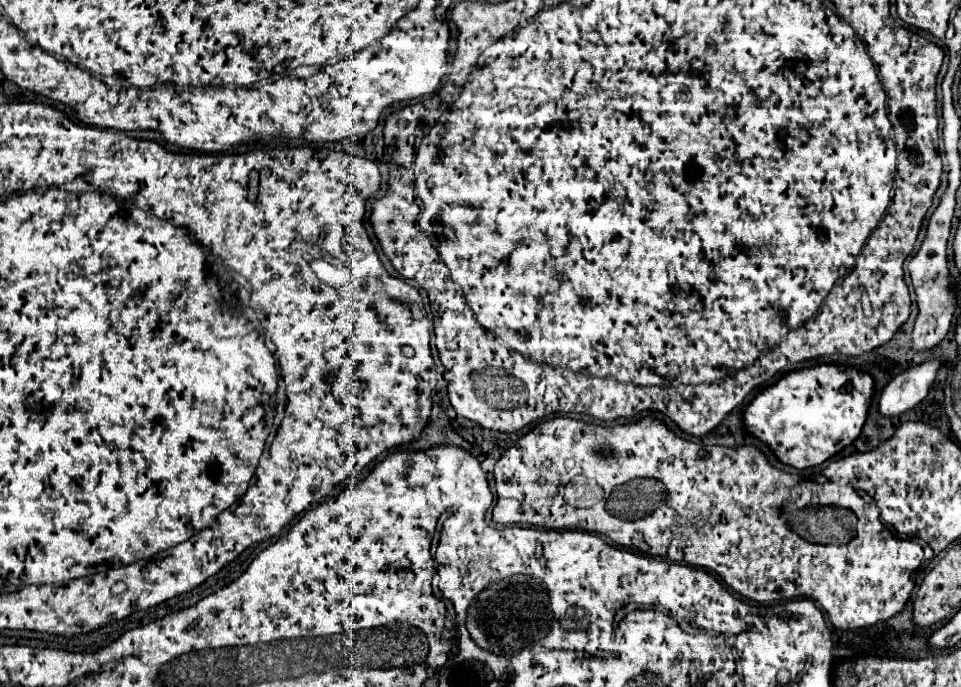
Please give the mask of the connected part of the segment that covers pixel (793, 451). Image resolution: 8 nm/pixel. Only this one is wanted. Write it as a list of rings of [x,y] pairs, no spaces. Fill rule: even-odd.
[[[820,364],[788,372],[780,382],[760,390],[742,410],[744,430],[764,442],[774,456],[798,470],[818,466],[850,446],[868,414],[874,380],[856,368]]]

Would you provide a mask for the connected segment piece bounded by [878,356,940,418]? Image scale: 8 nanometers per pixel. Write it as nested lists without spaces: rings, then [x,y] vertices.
[[[934,356],[924,364],[908,368],[906,372],[898,374],[882,390],[882,396],[878,400],[878,412],[886,418],[898,418],[904,412],[912,410],[916,404],[920,404],[926,398],[938,368],[940,364],[938,358]]]

